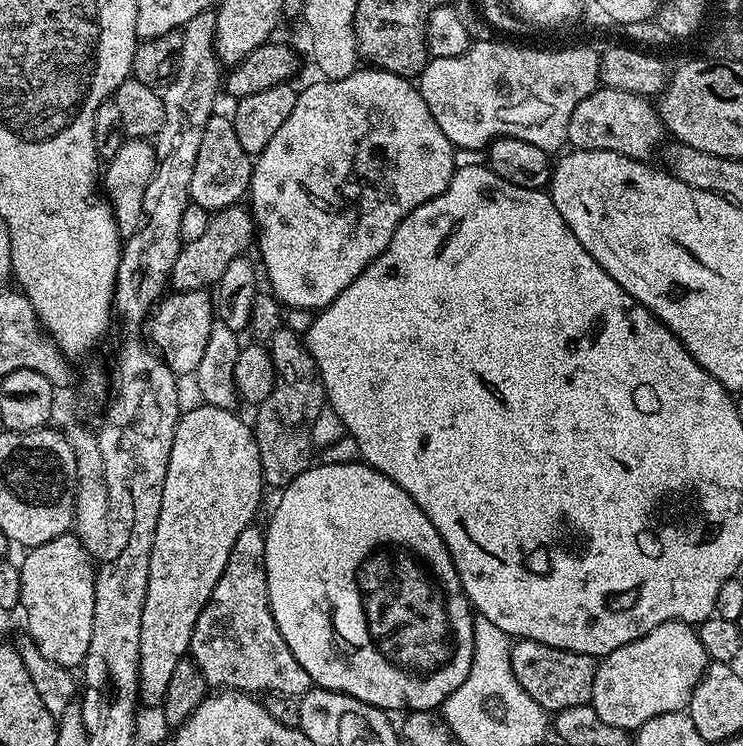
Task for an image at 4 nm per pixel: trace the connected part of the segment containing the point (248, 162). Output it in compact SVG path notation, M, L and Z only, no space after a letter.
M213 114L210 122L202 130L202 146L198 146L198 158L194 162L194 174L190 174L191 203L207 210L231 208L247 197L252 182L253 157L242 150L242 142L238 142L238 134L232 125L231 115Z

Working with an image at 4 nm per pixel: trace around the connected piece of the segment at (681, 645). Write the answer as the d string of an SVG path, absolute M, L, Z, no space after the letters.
M671 620L650 630L650 634L614 650L597 663L590 703L598 718L602 718L602 722L606 722L607 725L625 730L638 729L646 722L650 722L650 718L658 718L658 714L685 711L694 692L694 686L703 678L704 670L709 663L706 650L700 641L699 631L681 620Z

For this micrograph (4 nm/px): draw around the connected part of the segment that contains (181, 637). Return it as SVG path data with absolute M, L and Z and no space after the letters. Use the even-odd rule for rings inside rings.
M203 402L197 403L197 408L192 408L181 415L176 424L174 442L170 450L170 466L166 466L166 486L162 486L162 510L158 514L158 530L154 530L154 546L150 550L150 578L146 586L146 606L142 606L142 634L140 635L140 694L139 699L148 704L159 705L166 694L166 686L174 675L174 666L178 666L180 660L189 655L192 646L192 635L194 626L198 622L198 614L206 606L206 602L214 594L214 586L222 578L222 574L228 565L228 559L232 557L234 542L253 523L256 511L260 508L260 495L266 492L264 475L260 469L260 455L256 445L256 433L251 427L248 428L235 416L235 411L227 408L215 408Z

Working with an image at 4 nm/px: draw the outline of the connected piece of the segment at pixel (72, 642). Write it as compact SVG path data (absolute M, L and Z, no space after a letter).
M65 534L50 542L42 542L42 546L29 548L23 553L24 561L19 561L22 578L22 594L20 608L28 619L26 635L32 639L34 646L42 650L42 658L50 658L58 666L76 670L83 665L86 650L90 650L90 630L94 630L94 560L88 551L80 545L80 539L74 534Z

